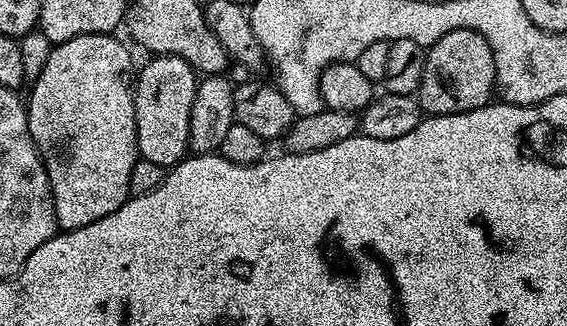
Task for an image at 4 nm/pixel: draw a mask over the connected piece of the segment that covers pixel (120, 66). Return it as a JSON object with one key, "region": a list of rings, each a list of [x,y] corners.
{"region":[[[93,33],[53,46],[48,63],[29,86],[28,127],[50,180],[58,228],[62,231],[88,227],[88,223],[112,215],[131,196],[132,167],[140,160],[134,114],[136,64],[126,50],[127,42],[116,38],[108,33]]]}

